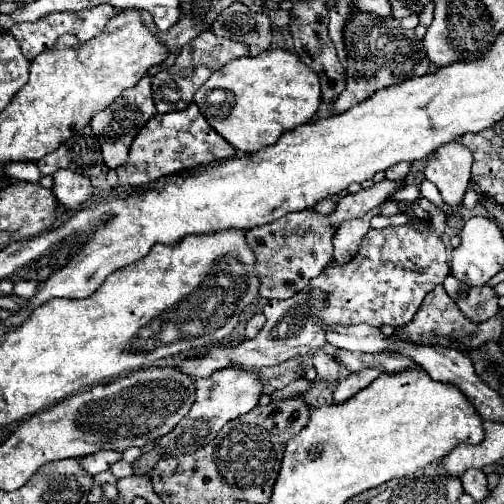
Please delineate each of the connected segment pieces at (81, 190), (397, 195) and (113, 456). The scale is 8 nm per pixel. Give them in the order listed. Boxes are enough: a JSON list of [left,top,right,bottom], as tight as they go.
[[51,169,93,209],[387,185,420,203],[79,451,121,475]]

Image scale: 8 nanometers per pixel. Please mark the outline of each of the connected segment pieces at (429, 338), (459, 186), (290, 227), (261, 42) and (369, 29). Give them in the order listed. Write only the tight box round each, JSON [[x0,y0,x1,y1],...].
[[391,287,503,353],[425,143,473,209],[245,209,333,300],[211,3,271,57],[333,15,429,113]]

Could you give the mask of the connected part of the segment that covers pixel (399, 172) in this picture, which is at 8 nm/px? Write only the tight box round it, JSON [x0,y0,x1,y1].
[385,163,411,181]

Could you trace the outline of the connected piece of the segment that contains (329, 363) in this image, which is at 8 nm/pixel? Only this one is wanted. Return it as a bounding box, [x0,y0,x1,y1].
[313,351,341,381]

